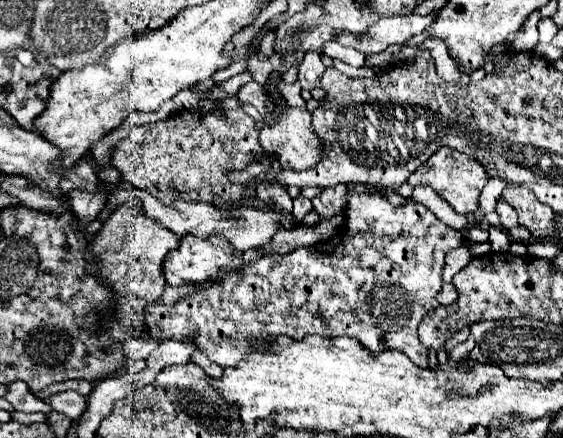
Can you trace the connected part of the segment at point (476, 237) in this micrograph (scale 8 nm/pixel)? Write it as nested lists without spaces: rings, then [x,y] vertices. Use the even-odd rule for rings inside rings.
[[[475,224],[469,229],[466,237],[466,243],[474,245],[474,243],[490,243],[488,238],[488,231],[479,229],[479,224]]]

